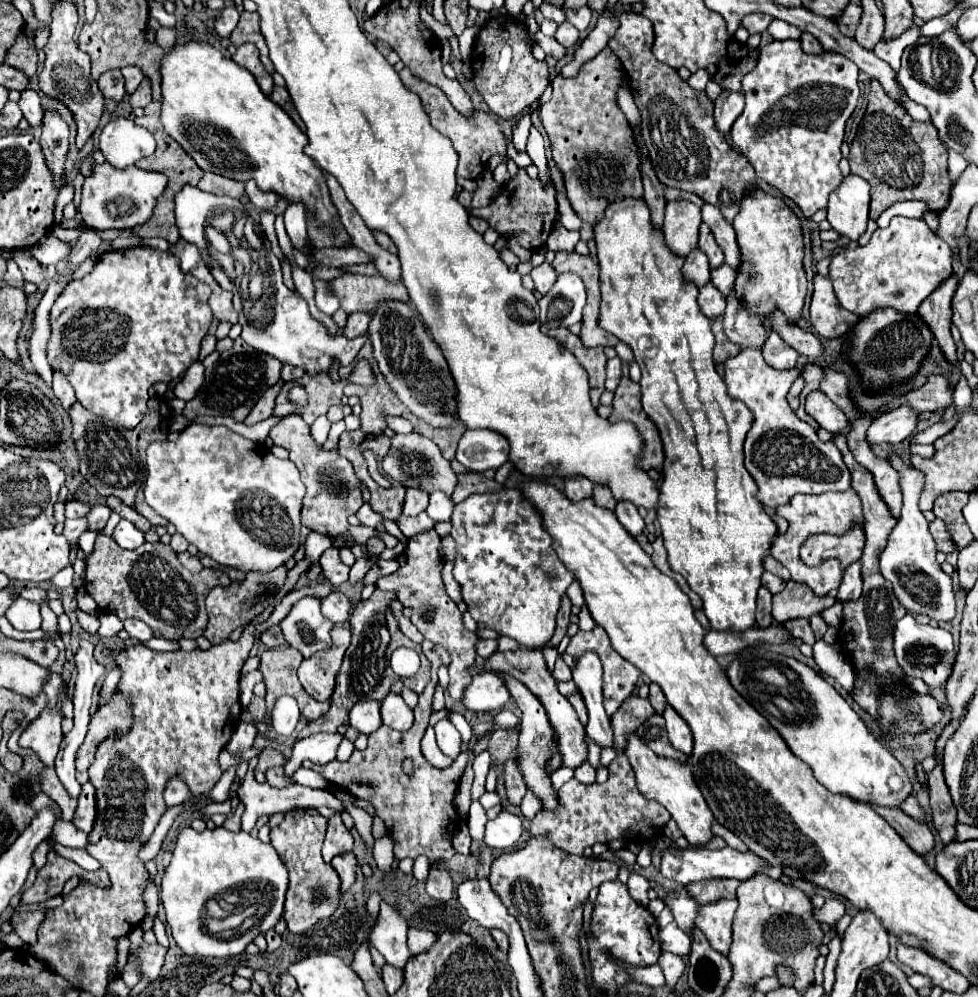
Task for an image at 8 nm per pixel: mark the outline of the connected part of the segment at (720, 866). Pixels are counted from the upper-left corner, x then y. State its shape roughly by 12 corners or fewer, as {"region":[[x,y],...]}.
{"region":[[731,847],[665,851],[663,877],[745,881],[767,869]]}

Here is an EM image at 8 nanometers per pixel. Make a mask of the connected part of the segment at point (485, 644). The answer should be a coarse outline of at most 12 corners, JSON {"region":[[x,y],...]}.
{"region":[[496,639],[477,641],[477,655],[487,659],[497,651]]}

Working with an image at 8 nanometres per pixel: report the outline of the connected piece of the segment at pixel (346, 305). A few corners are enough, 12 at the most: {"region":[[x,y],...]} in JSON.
{"region":[[345,273],[329,291],[347,315],[373,311],[383,299],[409,303],[403,283]]}

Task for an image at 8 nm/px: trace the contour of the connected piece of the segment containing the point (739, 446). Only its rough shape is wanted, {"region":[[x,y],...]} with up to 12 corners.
{"region":[[643,199],[593,225],[599,327],[663,441],[667,559],[713,629],[755,625],[777,533],[753,415]]}

